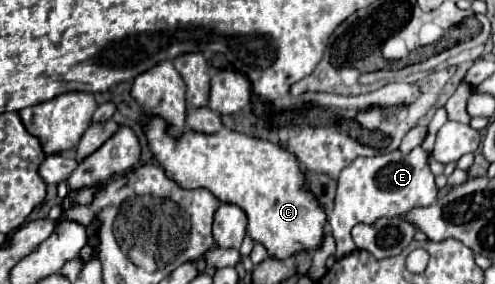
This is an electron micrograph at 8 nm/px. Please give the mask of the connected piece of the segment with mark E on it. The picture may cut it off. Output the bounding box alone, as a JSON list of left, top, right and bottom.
[328,147,438,259]

